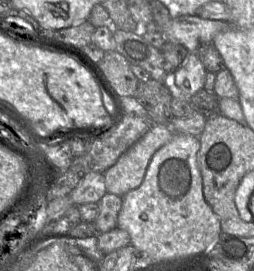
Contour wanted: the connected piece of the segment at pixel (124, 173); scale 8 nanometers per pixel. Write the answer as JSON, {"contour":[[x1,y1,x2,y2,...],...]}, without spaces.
{"contour":[[152,125,138,142,104,172,106,191,123,197,138,188,144,180,153,155,169,143,174,134,169,126]]}

